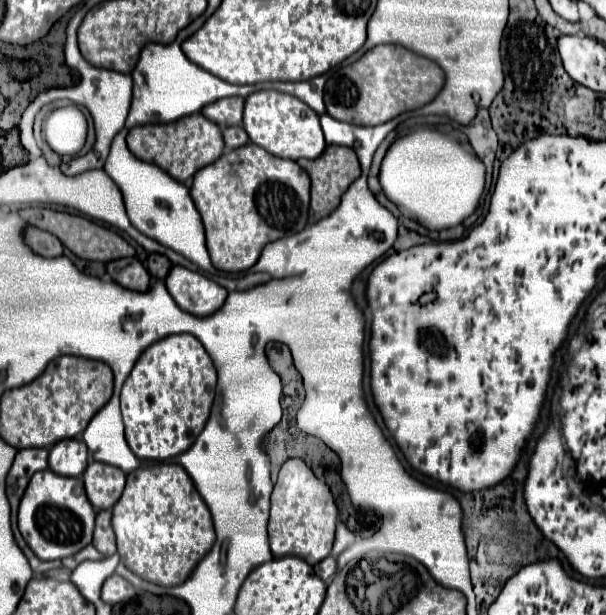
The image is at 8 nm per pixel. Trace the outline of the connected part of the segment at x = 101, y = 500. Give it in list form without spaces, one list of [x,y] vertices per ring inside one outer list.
[[[90,462],[84,472],[86,494],[94,510],[106,510],[106,508],[110,510],[122,496],[124,484],[126,484],[126,474],[116,466]]]

